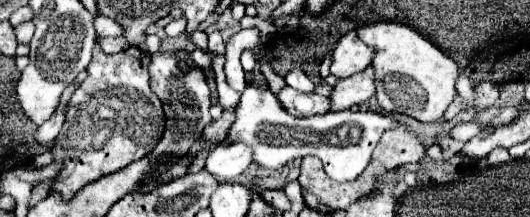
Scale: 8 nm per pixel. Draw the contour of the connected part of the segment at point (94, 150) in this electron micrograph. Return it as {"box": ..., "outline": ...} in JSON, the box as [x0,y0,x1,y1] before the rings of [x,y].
{"box":[50,43,164,201],"outline":[[[96,43],[92,61],[86,69],[88,77],[72,95],[66,121],[50,149],[54,161],[62,165],[52,181],[52,193],[58,195],[60,201],[72,201],[82,187],[142,159],[160,141],[164,111],[160,99],[150,89],[148,63],[150,57],[138,47],[108,55]]]}

